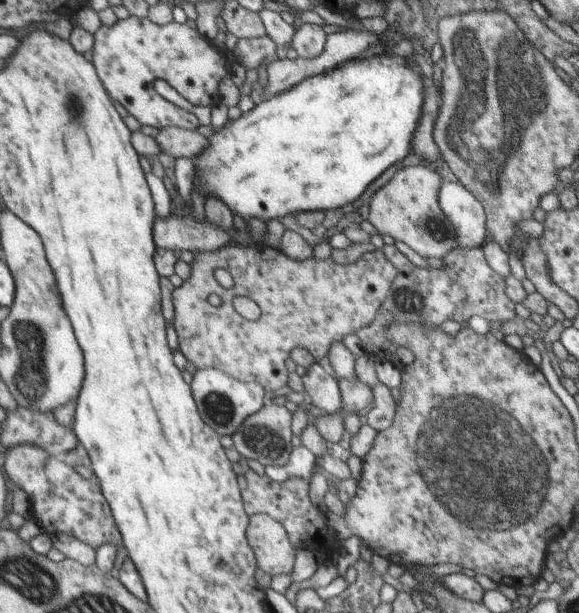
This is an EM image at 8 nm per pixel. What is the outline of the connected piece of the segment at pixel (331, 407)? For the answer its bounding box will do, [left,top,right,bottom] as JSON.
[301,361,340,414]

